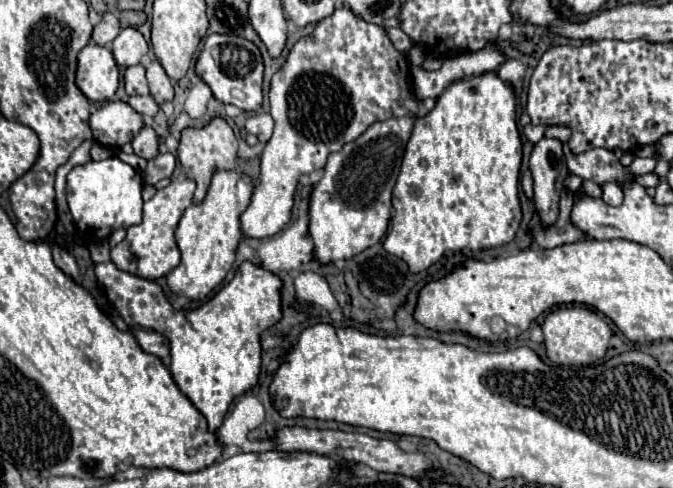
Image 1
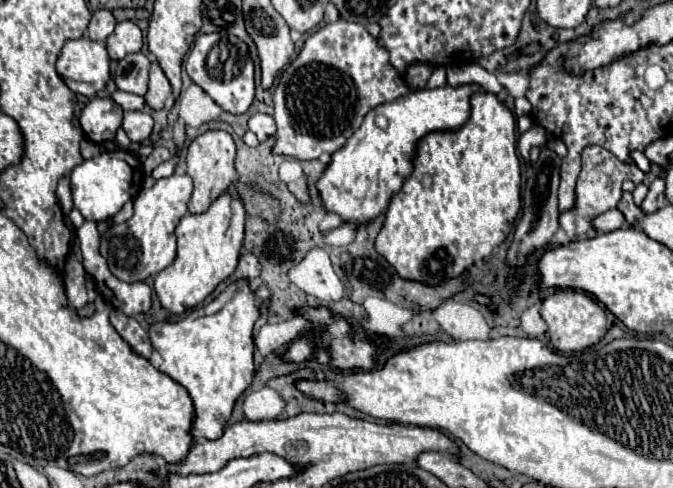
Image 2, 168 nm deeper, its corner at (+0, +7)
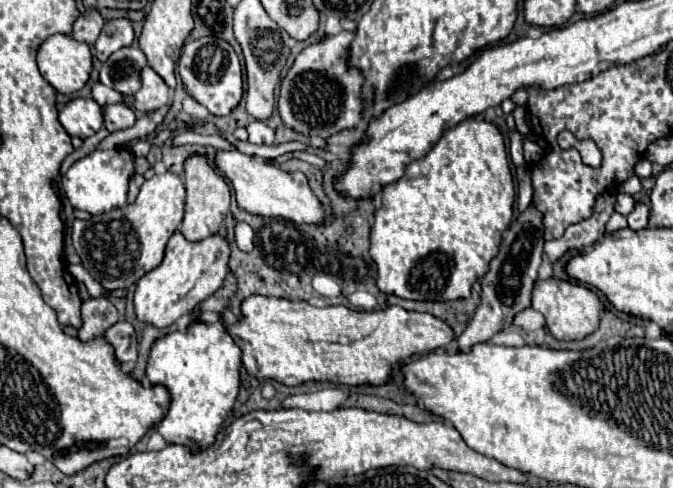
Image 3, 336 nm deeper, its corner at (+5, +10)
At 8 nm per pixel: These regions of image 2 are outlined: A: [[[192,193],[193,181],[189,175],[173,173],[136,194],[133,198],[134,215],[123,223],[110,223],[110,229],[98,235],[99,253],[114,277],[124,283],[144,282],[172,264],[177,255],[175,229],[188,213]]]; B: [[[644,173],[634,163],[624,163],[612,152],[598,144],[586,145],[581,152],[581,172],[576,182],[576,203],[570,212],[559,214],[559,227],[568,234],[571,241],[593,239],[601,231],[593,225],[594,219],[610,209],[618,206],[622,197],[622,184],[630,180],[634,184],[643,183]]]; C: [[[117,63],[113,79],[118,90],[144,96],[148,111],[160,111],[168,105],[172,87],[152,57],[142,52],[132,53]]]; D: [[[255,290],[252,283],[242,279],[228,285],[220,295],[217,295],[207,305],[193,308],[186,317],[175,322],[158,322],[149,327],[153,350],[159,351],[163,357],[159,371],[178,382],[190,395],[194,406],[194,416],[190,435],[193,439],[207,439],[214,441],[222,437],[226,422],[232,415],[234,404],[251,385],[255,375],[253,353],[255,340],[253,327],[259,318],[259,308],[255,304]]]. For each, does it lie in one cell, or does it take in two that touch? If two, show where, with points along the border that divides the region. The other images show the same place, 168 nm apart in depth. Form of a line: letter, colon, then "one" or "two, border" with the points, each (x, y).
A: one
B: one
C: two, border (153, 60), (148, 69), (147, 89), (144, 95)
D: one

